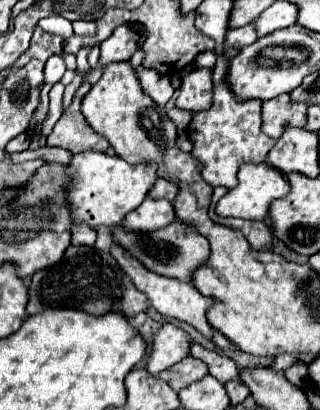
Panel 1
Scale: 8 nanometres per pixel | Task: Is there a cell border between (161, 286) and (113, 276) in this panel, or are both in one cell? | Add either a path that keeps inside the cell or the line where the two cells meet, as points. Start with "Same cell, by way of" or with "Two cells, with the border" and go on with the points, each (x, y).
Two cells, with the border (110, 252), (118, 261), (119, 267), (131, 278), (135, 287), (150, 299), (151, 306)

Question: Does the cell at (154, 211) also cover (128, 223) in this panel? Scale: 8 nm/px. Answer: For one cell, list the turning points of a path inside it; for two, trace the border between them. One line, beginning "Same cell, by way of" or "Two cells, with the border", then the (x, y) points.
Same cell, by way of (135, 222)

